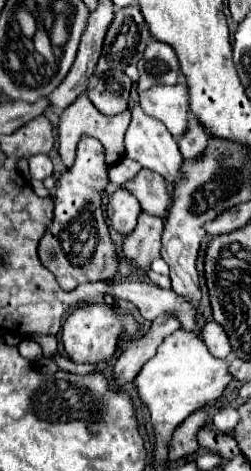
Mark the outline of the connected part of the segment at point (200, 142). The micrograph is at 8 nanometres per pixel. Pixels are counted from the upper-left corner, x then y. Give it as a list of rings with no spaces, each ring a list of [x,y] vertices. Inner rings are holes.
[[[189,115],[189,133],[185,133],[185,137],[181,137],[179,143],[179,151],[183,155],[185,161],[191,161],[191,159],[201,159],[205,155],[205,149],[207,149],[207,139],[205,137],[205,129],[201,129],[201,125],[197,125],[195,117]]]

